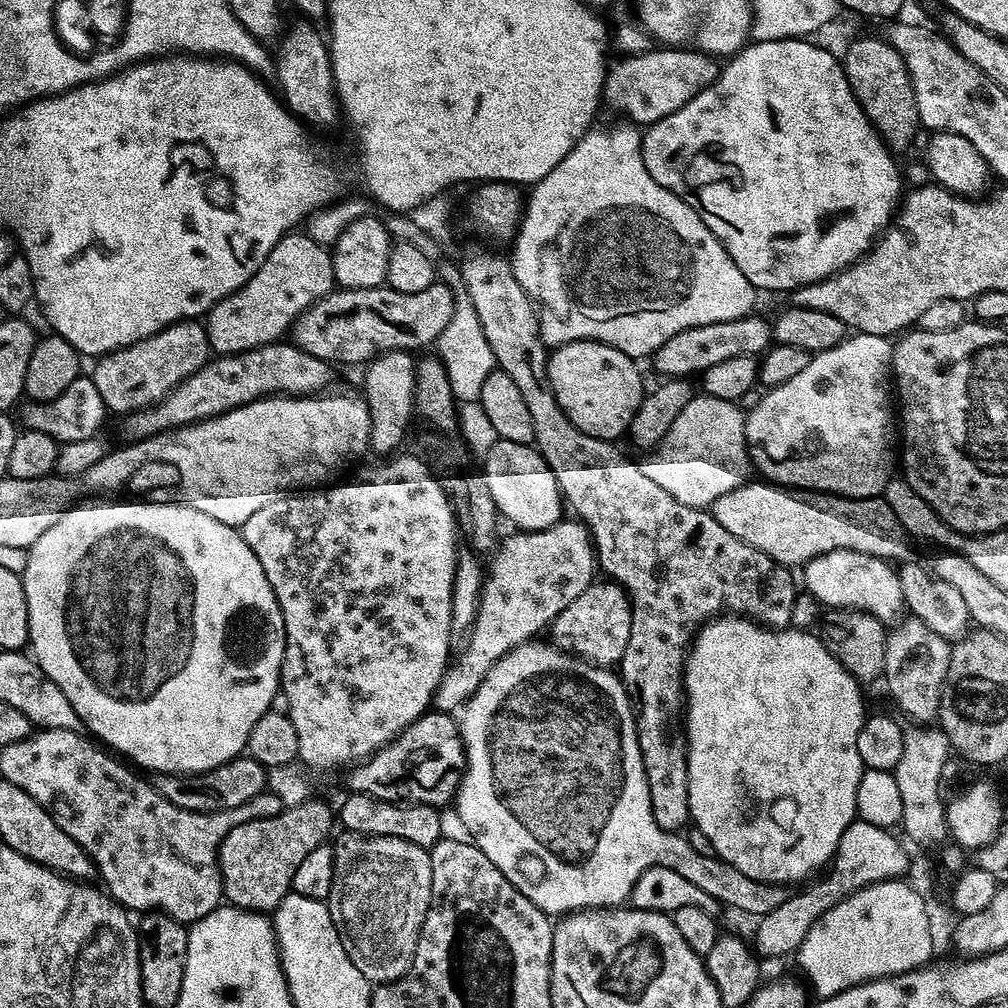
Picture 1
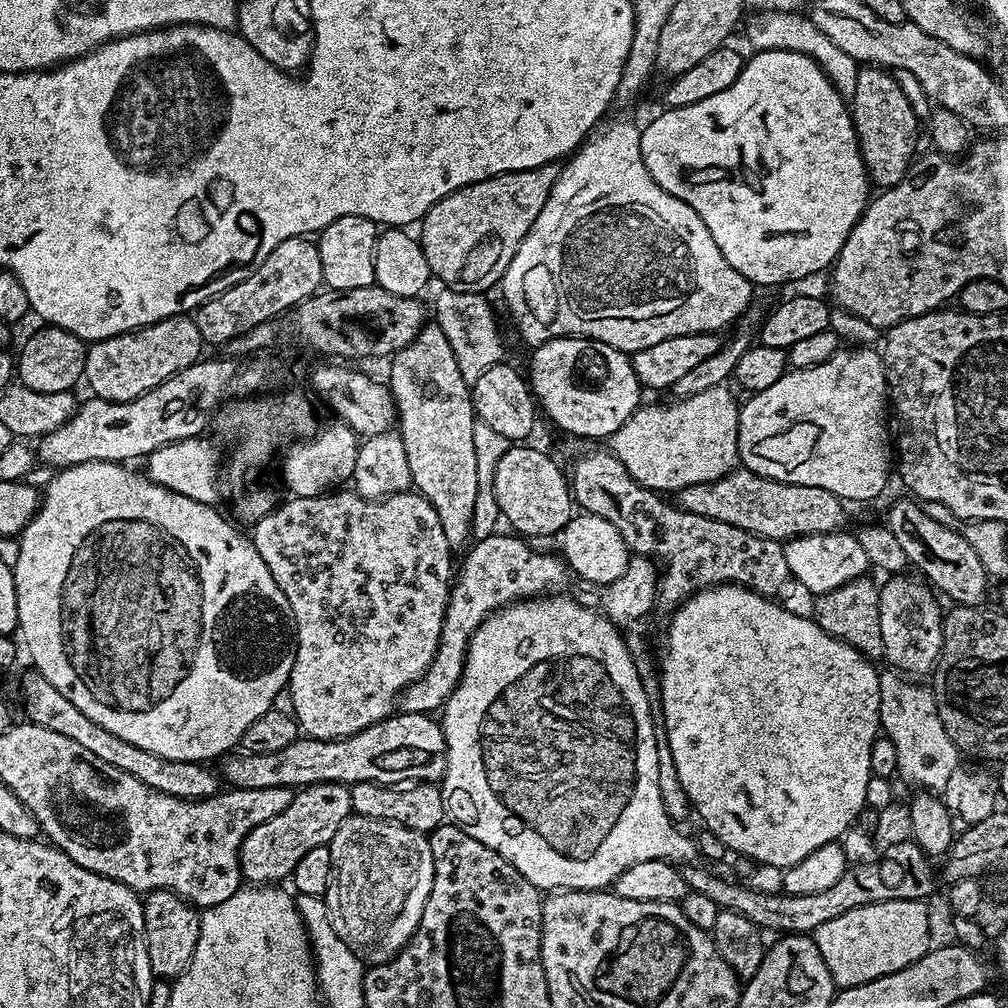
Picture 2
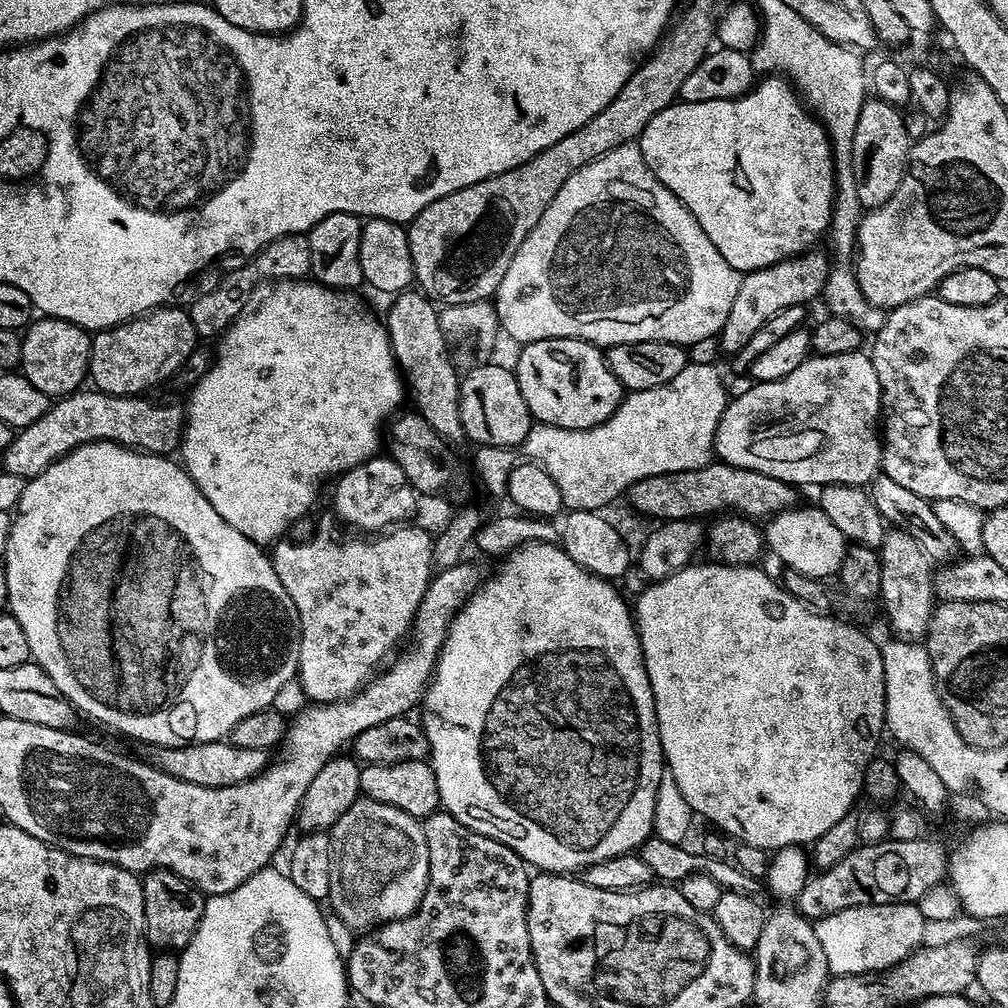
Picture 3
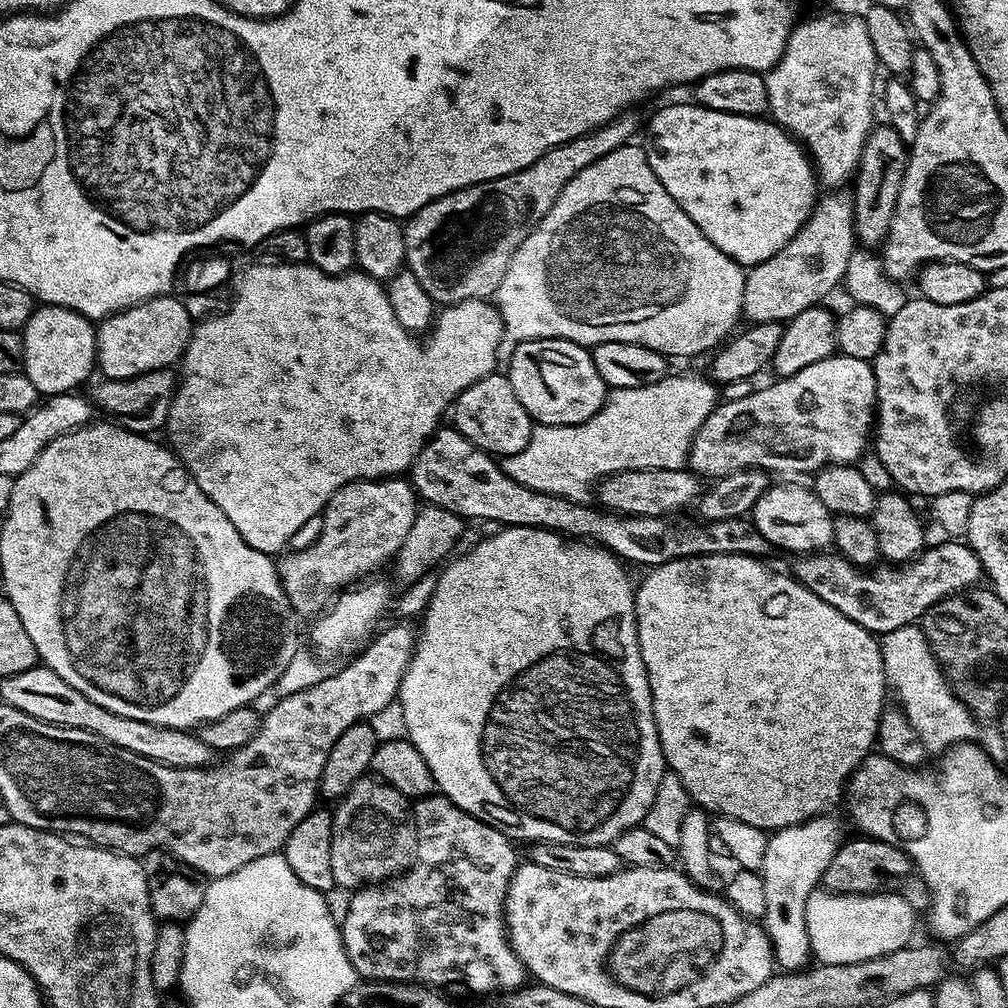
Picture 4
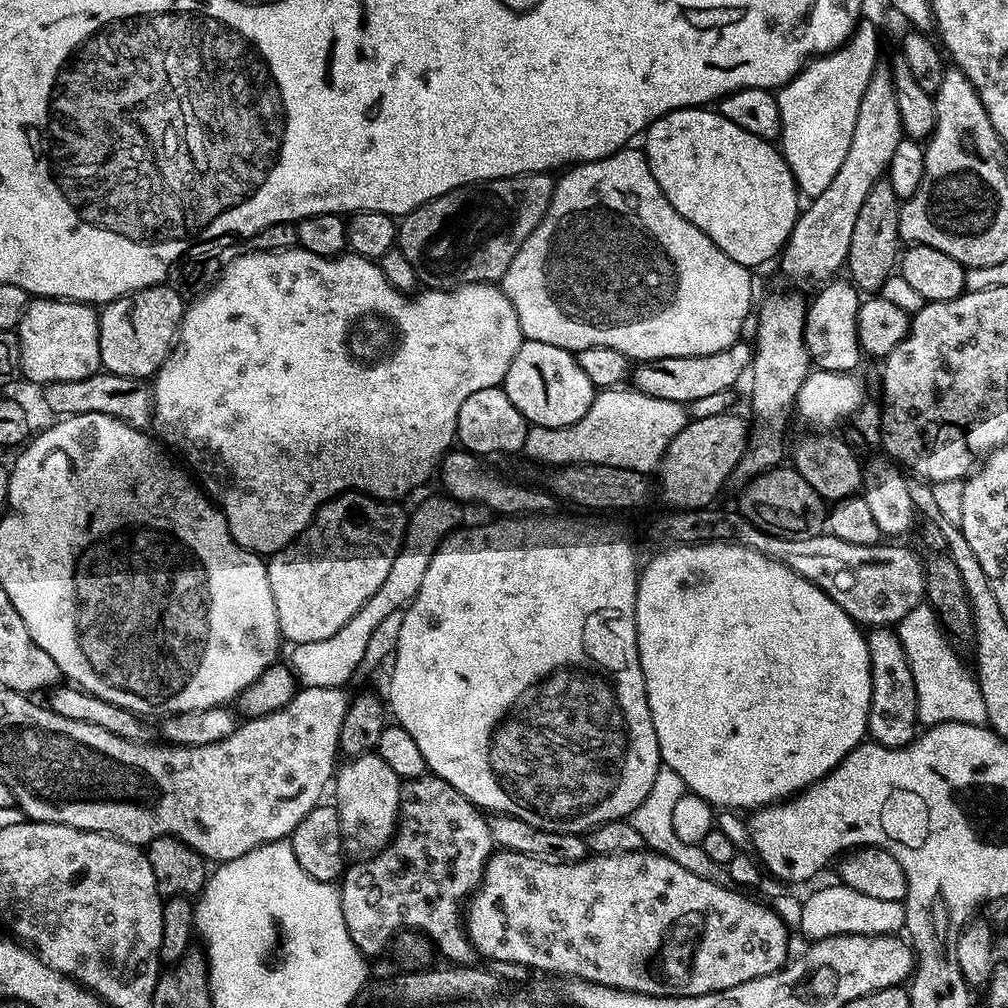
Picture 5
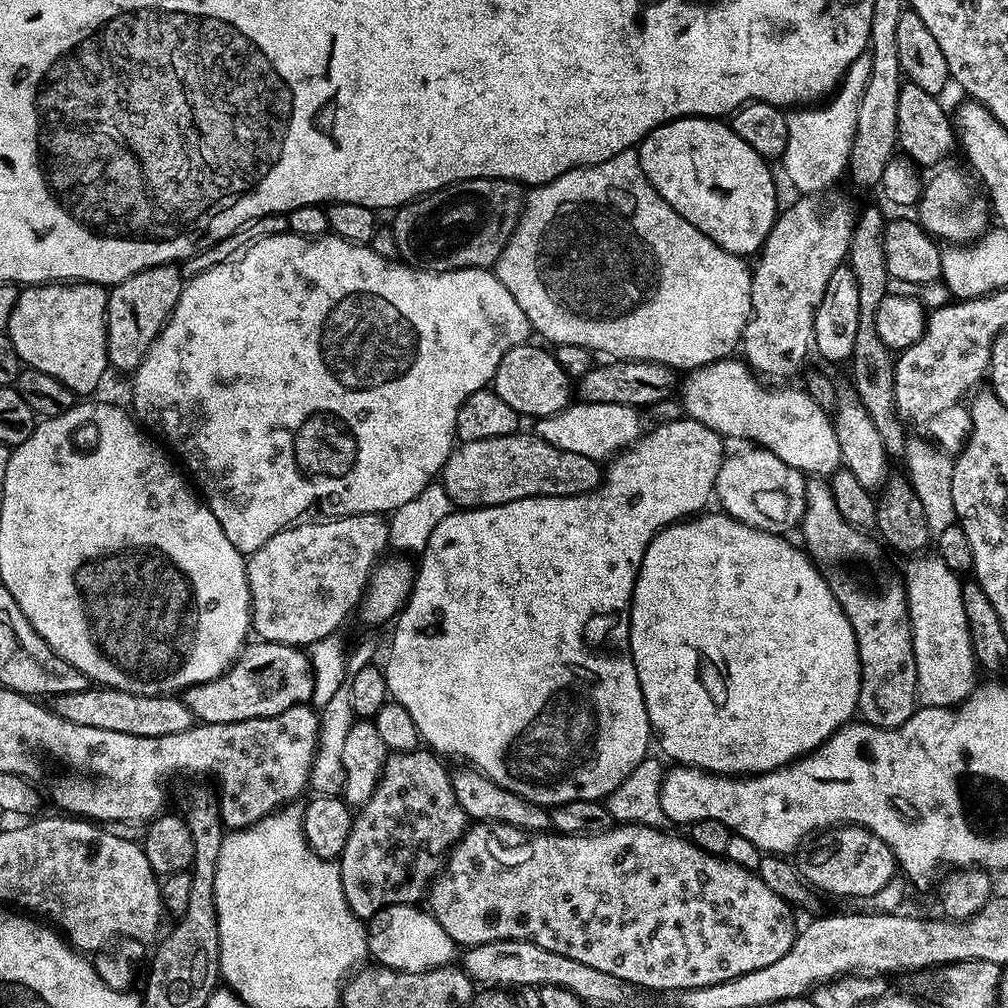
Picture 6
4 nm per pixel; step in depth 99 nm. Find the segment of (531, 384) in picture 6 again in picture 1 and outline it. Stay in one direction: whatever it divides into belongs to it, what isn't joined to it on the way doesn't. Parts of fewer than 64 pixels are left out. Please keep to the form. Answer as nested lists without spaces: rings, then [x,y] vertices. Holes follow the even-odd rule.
[[[575,340],[569,344],[559,345],[548,357],[548,381],[552,387],[554,398],[558,402],[558,406],[562,406],[562,410],[566,414],[566,418],[570,418],[570,422],[574,422],[574,426],[578,426],[578,430],[582,430],[586,434],[590,434],[594,438],[602,438],[603,440],[619,441],[619,436],[623,437],[628,431],[630,422],[634,418],[634,414],[640,409],[641,402],[644,401],[646,395],[646,387],[644,388],[644,380],[640,377],[640,368],[633,357],[622,354],[622,350],[610,347],[609,344],[600,344],[597,340]]]

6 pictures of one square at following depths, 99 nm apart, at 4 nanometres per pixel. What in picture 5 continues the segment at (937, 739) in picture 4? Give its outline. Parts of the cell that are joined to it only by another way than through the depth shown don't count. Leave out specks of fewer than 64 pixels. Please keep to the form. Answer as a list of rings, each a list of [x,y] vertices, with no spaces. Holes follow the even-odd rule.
[[[931,607],[915,608],[898,625],[898,635],[906,650],[906,658],[910,662],[910,674],[914,674],[914,690],[916,691],[916,718],[921,725],[945,724],[946,722],[962,722],[963,724],[988,724],[985,699],[973,669],[964,665],[964,660],[948,645],[949,633],[942,627],[939,616]]]

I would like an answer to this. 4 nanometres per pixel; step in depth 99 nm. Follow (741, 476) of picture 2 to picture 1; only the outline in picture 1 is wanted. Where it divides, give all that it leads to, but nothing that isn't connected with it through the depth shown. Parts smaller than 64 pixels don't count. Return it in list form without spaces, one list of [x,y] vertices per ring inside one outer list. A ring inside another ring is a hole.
[[[756,478],[753,484],[745,482],[730,490],[730,494],[722,494],[722,498],[711,504],[710,511],[714,522],[719,522],[724,529],[730,530],[734,538],[742,538],[746,546],[762,550],[762,554],[789,570],[799,569],[822,554],[830,554],[830,550],[854,550],[889,562],[904,562],[909,559],[910,537],[883,495],[838,496],[835,492],[797,490]]]

